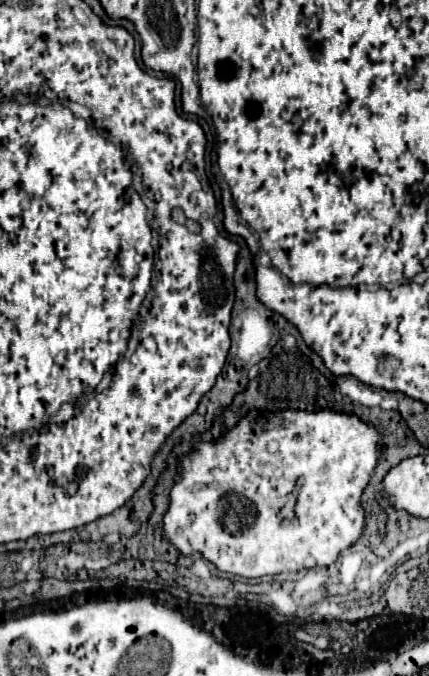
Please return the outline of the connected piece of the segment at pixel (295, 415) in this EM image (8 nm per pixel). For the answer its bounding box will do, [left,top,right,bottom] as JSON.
[164,410,380,578]

